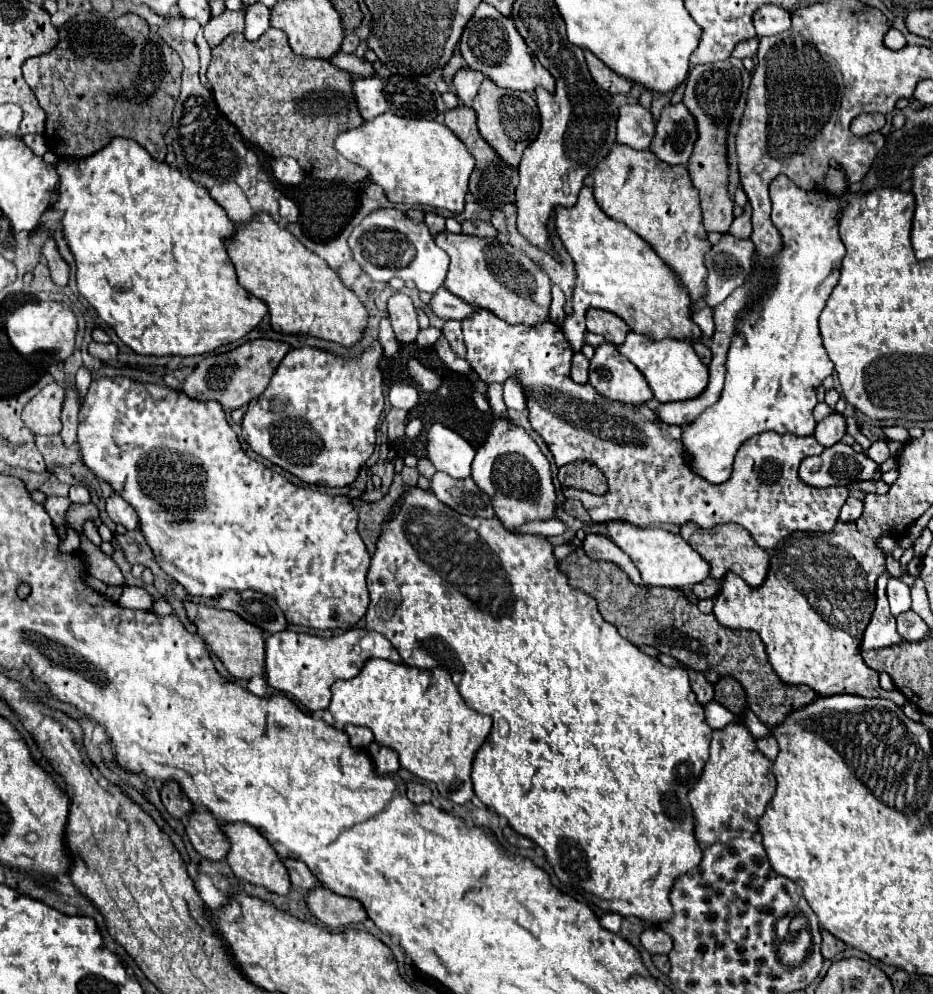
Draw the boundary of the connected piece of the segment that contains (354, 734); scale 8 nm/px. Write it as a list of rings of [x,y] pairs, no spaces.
[[[348,724],[344,730],[346,730],[346,734],[350,736],[350,744],[356,746],[356,748],[360,748],[360,746],[366,748],[366,746],[374,740],[372,730],[366,728],[366,726],[354,726],[354,724]]]

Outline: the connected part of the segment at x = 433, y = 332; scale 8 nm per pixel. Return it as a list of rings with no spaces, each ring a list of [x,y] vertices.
[[[436,328],[420,330],[420,334],[418,334],[418,346],[420,348],[430,348],[430,346],[436,344],[438,338],[440,338],[440,330],[436,330]]]

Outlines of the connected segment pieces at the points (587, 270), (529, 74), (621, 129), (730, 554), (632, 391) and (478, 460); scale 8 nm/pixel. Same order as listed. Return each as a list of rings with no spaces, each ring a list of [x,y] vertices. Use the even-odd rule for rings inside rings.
[[[584,186],[580,190],[578,202],[572,208],[556,208],[556,232],[574,258],[576,264],[576,288],[574,288],[574,298],[572,298],[572,308],[574,314],[566,316],[562,330],[564,336],[568,338],[570,346],[574,352],[578,352],[584,345],[584,335],[586,333],[585,314],[588,308],[600,308],[606,312],[612,312],[620,316],[634,332],[640,332],[652,340],[664,340],[664,338],[674,338],[674,340],[700,340],[702,330],[692,322],[692,300],[688,298],[688,290],[676,282],[676,276],[672,274],[670,266],[644,242],[634,234],[626,224],[616,222],[608,218],[596,204],[592,188]]]
[[[482,2],[470,22],[464,28],[460,40],[460,52],[468,64],[468,68],[482,72],[484,76],[492,78],[492,82],[500,88],[518,90],[518,92],[534,92],[538,86],[546,88],[548,92],[554,90],[552,74],[536,60],[534,52],[526,46],[524,38],[518,34],[514,20],[502,16],[490,4]]]
[[[626,104],[620,108],[618,118],[618,136],[620,144],[626,144],[634,150],[646,150],[656,134],[654,116],[642,104]]]
[[[684,524],[680,528],[680,536],[684,536],[684,540],[692,548],[696,548],[702,558],[706,558],[710,562],[710,566],[712,566],[710,576],[716,578],[718,582],[724,578],[726,572],[734,572],[752,588],[764,584],[764,578],[768,574],[770,556],[768,556],[766,550],[756,546],[756,542],[748,534],[748,530],[744,530],[742,526],[738,526],[738,524],[724,524],[724,526],[714,526],[712,530],[704,530],[704,528],[696,526],[696,524]]]
[[[610,342],[596,346],[594,358],[590,360],[588,382],[598,390],[598,394],[618,402],[642,404],[652,398],[646,378]]]
[[[494,422],[486,444],[478,448],[472,462],[472,478],[480,490],[490,496],[498,520],[508,530],[516,530],[530,520],[548,520],[556,516],[556,490],[552,484],[550,462],[536,442],[514,422]]]

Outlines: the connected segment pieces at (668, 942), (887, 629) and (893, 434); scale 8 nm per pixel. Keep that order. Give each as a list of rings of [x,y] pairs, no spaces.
[[[648,928],[642,934],[642,944],[650,954],[668,954],[672,950],[672,936],[660,928]]]
[[[884,572],[876,582],[876,610],[872,614],[872,620],[864,632],[862,638],[862,650],[870,648],[884,648],[892,644],[900,644],[902,636],[896,632],[896,620],[890,612],[888,598],[886,598],[886,582],[890,578],[890,572]]]
[[[892,426],[892,428],[884,428],[884,434],[886,434],[886,440],[896,440],[896,442],[906,442],[910,436],[908,436],[908,430],[902,428],[902,426]]]

